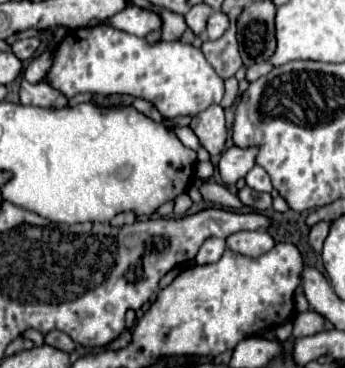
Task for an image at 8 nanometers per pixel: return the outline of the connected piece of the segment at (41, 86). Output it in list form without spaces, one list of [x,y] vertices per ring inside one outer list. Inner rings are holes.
[[[26,79],[20,81],[20,103],[22,105],[32,105],[32,107],[54,107],[62,109],[68,105],[68,99],[52,89],[46,83],[28,83]]]

